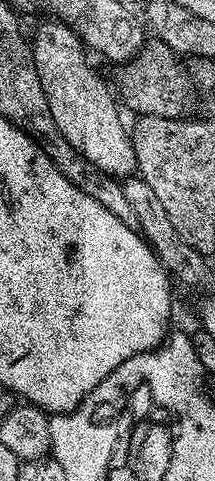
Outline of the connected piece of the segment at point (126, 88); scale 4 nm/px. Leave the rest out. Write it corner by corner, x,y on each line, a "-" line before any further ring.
155,37
149,38
139,53
119,68
119,102
125,108
128,106
137,111
140,117
153,115
163,119
183,119
191,116
192,103
194,107
197,102
196,89
192,86
191,74
180,63
183,63
181,56
175,55
170,45

